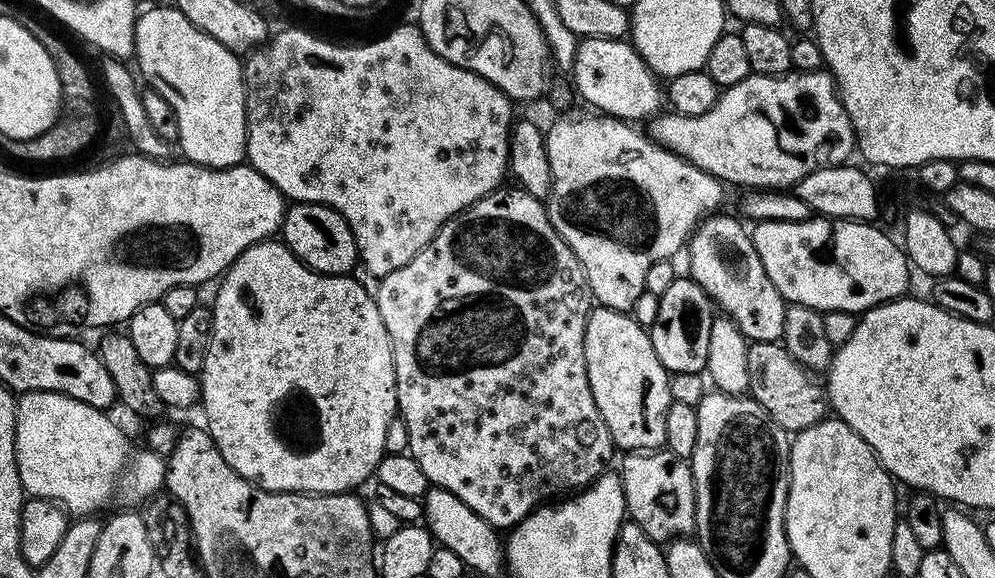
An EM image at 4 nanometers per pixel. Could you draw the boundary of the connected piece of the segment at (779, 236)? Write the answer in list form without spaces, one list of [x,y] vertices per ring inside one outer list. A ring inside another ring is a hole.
[[[809,218],[798,222],[759,222],[751,229],[752,241],[766,266],[770,282],[788,304],[810,306],[823,314],[830,310],[846,310],[863,314],[868,309],[901,299],[908,288],[910,261],[907,252],[872,222]]]

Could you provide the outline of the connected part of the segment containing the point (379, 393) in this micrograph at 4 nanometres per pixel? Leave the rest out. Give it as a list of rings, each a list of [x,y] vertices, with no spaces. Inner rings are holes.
[[[276,238],[260,240],[254,246],[250,246],[245,252],[238,257],[235,262],[227,270],[223,276],[219,277],[216,288],[216,301],[210,304],[210,315],[212,318],[212,334],[208,342],[208,353],[204,359],[204,367],[199,373],[200,394],[202,397],[202,405],[204,404],[204,416],[208,419],[206,430],[212,436],[213,442],[218,446],[218,450],[222,454],[222,458],[226,458],[226,462],[235,470],[242,478],[246,478],[252,484],[256,484],[259,488],[264,488],[268,492],[307,492],[309,494],[335,494],[337,492],[351,492],[359,489],[359,484],[363,482],[367,476],[371,477],[376,471],[376,467],[380,465],[380,459],[386,455],[384,443],[386,442],[387,427],[390,426],[392,419],[398,416],[396,407],[396,375],[394,374],[394,358],[392,357],[392,347],[390,346],[390,334],[386,334],[386,322],[382,322],[382,314],[378,314],[378,306],[376,305],[375,295],[371,291],[368,292],[359,284],[358,281],[352,280],[351,275],[346,276],[327,276],[321,272],[315,272],[313,268],[308,268],[294,255],[287,244]]]

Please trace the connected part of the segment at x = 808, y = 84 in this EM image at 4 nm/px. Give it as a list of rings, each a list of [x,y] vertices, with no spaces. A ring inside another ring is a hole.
[[[793,70],[787,76],[753,74],[742,82],[723,89],[714,106],[706,110],[706,114],[683,116],[668,110],[648,120],[646,132],[663,148],[670,149],[703,172],[708,172],[728,186],[741,184],[744,190],[791,189],[814,170],[849,163],[851,156],[848,155],[856,148],[856,131],[852,129],[831,75],[824,70]]]

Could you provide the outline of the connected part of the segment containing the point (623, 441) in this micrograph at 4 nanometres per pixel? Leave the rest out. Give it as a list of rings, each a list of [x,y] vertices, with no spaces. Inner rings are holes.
[[[596,306],[586,322],[584,349],[590,390],[594,394],[598,414],[610,430],[613,445],[617,449],[624,448],[625,453],[663,449],[666,445],[666,410],[672,405],[668,385],[670,373],[664,369],[662,362],[658,362],[658,354],[654,354],[649,329],[641,325],[632,314]]]

